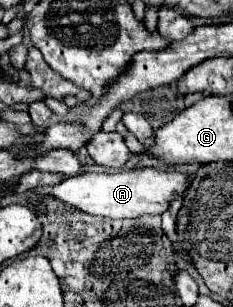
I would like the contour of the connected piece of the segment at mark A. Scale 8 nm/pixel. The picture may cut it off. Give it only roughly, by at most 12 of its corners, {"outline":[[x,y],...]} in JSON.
{"outline":[[83,172],[51,190],[105,218],[163,214],[185,172]]}

